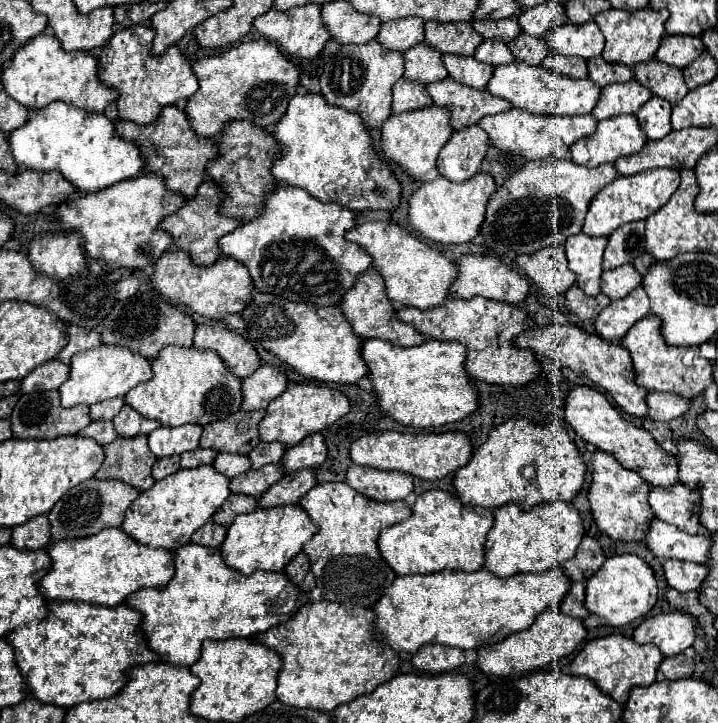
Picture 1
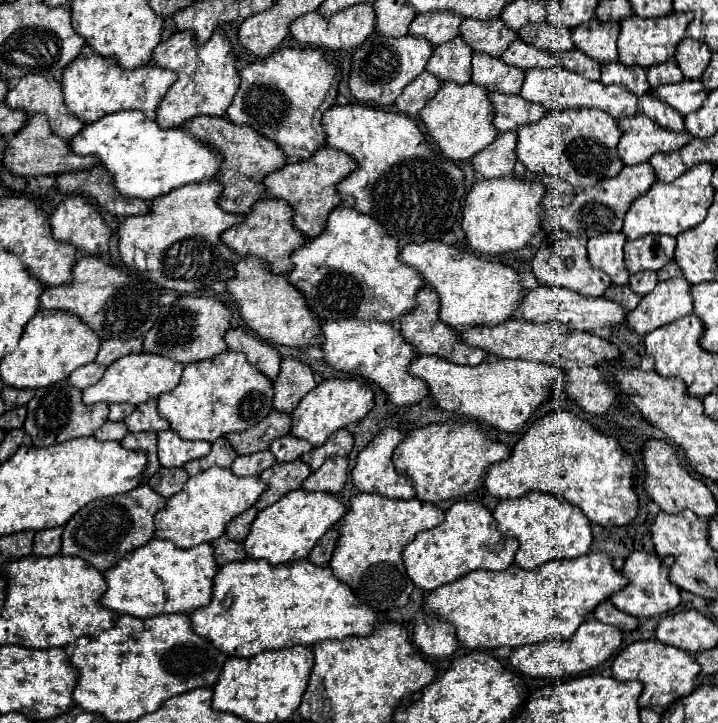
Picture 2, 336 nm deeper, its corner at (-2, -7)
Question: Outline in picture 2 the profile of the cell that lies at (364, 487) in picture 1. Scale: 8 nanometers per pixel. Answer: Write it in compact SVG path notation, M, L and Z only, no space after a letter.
M386 428L382 434L378 434L356 458L356 466L352 470L352 484L360 490L360 492L368 492L368 494L380 494L386 498L400 498L400 500L412 500L416 496L414 488L410 486L410 482L396 472L394 464L392 464L392 452L394 448L400 444L404 436L394 430L394 428Z

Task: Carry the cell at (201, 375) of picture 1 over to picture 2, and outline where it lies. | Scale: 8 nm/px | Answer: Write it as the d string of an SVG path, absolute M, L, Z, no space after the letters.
M226 350L226 352L222 352L222 354L214 356L214 358L188 364L184 368L184 372L182 372L180 384L172 392L166 392L166 394L158 396L156 402L158 402L158 414L164 420L170 422L170 428L174 432L178 432L180 438L214 442L224 434L248 430L254 424L258 424L262 418L266 418L270 414L270 410L272 410L272 396L274 396L272 382L262 372L258 372L252 364L248 364L244 354Z

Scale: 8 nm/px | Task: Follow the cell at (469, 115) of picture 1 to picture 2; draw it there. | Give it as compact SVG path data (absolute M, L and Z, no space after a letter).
M492 92L488 98L494 106L494 128L498 132L508 132L508 130L516 130L518 126L532 124L540 120L546 112L540 104L526 102L520 96L512 96L512 94Z

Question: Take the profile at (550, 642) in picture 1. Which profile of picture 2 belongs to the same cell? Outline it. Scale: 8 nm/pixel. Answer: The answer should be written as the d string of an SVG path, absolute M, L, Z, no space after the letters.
M586 620L572 638L560 640L560 642L540 642L530 646L514 648L508 656L512 668L520 674L532 676L532 678L572 678L578 676L584 670L596 668L600 662L604 662L622 642L620 630L608 624L602 624L598 620Z

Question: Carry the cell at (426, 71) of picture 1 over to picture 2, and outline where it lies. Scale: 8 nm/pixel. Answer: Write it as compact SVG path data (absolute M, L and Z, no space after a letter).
M458 38L436 46L426 70L434 74L440 82L456 82L456 84L466 84L470 82L470 58L472 58L472 48Z

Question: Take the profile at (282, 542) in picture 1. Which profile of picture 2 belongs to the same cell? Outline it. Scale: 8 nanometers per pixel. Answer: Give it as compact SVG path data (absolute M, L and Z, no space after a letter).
M304 490L288 492L276 504L258 512L258 518L250 528L250 534L244 540L248 558L266 560L272 566L278 566L290 560L302 560L308 556L314 544L322 538L322 534L328 528L332 528L336 520L344 516L344 512L346 508L340 504L340 500L334 494L328 494L328 492L310 494Z

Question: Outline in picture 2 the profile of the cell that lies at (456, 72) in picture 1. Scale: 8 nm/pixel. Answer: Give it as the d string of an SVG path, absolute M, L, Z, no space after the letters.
M482 52L472 54L472 80L478 86L484 86L488 92L518 94L522 88L524 72L520 68L508 66L502 58L492 58Z

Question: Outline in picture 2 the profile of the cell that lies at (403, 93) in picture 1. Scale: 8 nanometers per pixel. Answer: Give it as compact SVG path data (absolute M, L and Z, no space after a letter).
M422 72L410 86L404 88L404 92L398 96L396 106L406 116L416 116L422 106L436 94L440 88L440 82L430 72Z

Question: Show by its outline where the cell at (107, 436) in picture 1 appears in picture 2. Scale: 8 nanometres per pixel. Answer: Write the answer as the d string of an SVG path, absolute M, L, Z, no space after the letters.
M104 422L104 426L94 432L94 438L96 440L122 440L126 432L128 430L124 422Z

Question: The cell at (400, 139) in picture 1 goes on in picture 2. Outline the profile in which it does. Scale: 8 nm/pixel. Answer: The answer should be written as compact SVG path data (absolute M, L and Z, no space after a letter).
M444 82L436 96L426 102L420 112L420 120L426 126L428 136L434 140L436 148L444 154L444 158L460 162L470 160L474 154L484 150L496 138L496 128L492 128L494 108L488 102L488 92L476 84L452 84Z

